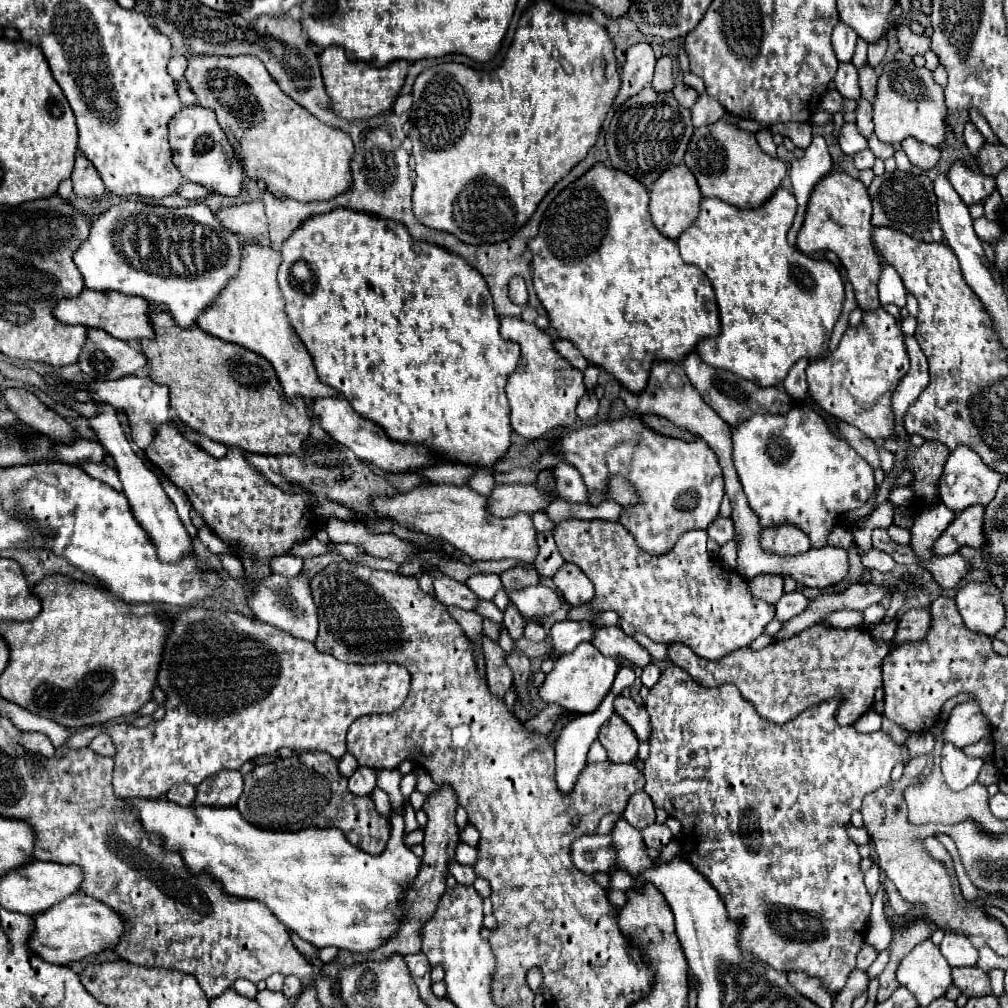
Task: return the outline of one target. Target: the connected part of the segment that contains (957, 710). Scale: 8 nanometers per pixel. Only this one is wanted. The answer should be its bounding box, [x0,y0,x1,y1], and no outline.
[938,701,990,747]

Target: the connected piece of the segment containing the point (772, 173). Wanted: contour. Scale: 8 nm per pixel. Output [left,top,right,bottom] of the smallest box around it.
[684,119,786,209]

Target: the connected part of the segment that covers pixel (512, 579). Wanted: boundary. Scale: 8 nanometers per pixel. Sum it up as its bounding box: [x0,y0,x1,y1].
[500,565,540,591]

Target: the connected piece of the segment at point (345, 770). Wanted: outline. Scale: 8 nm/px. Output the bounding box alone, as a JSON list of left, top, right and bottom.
[338,753,358,777]

